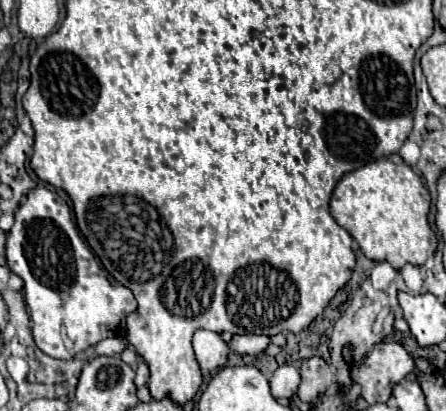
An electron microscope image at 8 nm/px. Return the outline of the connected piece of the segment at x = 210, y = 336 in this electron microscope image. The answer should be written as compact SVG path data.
M196 330L192 338L196 362L202 370L216 370L226 364L228 346L220 338L220 334L210 330Z

